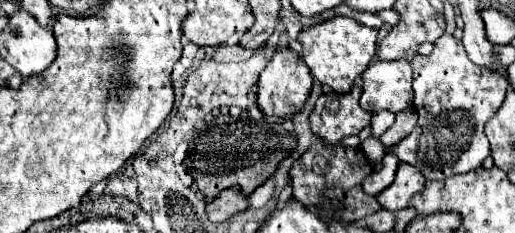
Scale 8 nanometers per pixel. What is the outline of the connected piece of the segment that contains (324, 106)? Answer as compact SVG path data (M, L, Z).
M357 85L345 95L321 95L309 117L313 133L331 145L339 143L343 137L357 135L363 127L369 125L373 115L359 105L359 97L361 87Z

